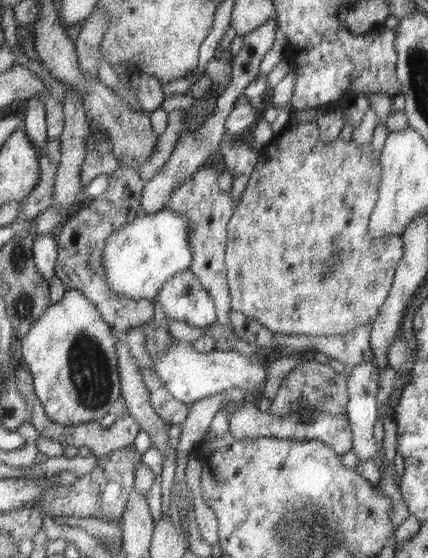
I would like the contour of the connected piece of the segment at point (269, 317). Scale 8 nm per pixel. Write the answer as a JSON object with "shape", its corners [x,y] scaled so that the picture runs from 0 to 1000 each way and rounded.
{"shape":[[[731,217],[724,222],[680,226],[671,237],[650,242],[619,271],[614,281],[605,283],[582,335],[568,357],[551,367],[551,378],[535,400],[530,486],[547,557],[561,557],[607,577],[631,593],[664,600],[804,600],[860,581],[860,577],[874,579],[874,573],[890,563],[893,548],[909,534],[930,478],[946,457],[946,443],[937,421],[902,421],[902,425],[869,425],[864,421],[864,391],[881,371],[886,323],[895,317],[886,281],[869,283],[867,256],[839,265],[820,253],[808,256],[790,246],[778,254],[762,256],[748,249],[743,220]]]}

